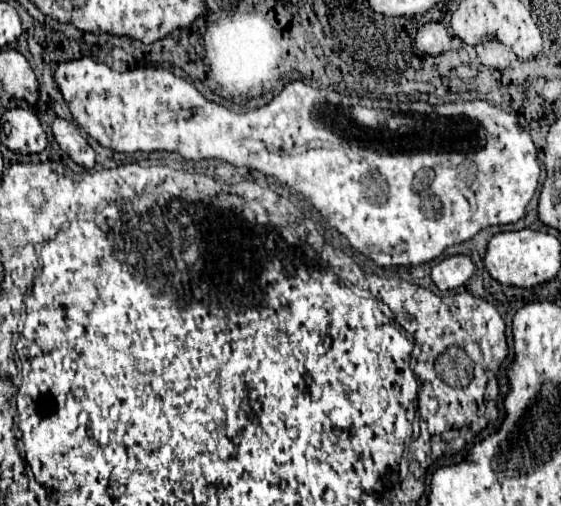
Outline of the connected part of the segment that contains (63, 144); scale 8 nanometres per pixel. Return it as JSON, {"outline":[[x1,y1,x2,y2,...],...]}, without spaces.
{"outline":[[55,119,53,125,53,137,59,143,59,147,81,167,85,169,93,169,95,167,95,151,91,149,91,145,85,141,85,137,81,135,79,127,65,121,65,119]]}

